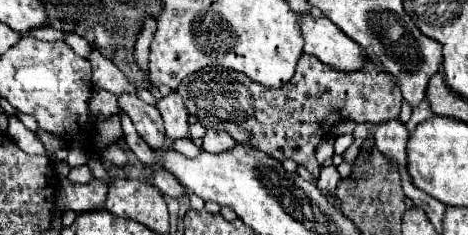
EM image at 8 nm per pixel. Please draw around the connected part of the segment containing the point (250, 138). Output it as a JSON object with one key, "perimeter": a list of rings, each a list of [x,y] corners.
{"perimeter":[[[304,53],[302,59],[296,65],[296,75],[280,89],[262,89],[260,83],[250,81],[246,75],[238,71],[230,71],[224,67],[206,67],[202,71],[196,71],[194,75],[188,75],[182,79],[182,83],[176,89],[190,115],[196,115],[198,121],[206,127],[218,127],[226,131],[236,143],[250,143],[258,147],[260,151],[266,151],[270,157],[282,161],[292,159],[298,165],[304,165],[314,177],[320,175],[320,163],[316,161],[316,145],[322,141],[330,129],[340,123],[342,119],[354,119],[356,123],[384,123],[390,119],[396,119],[400,113],[400,101],[402,93],[398,87],[394,87],[394,79],[390,79],[388,73],[384,73],[374,63],[364,63],[362,69],[356,73],[346,73],[340,69],[334,69],[326,63],[322,63],[318,57]]]}

